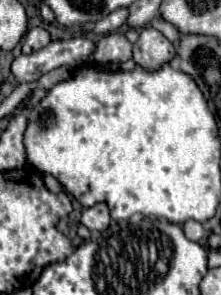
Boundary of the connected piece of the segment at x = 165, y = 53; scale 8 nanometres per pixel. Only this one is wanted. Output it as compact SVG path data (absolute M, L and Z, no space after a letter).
M144 27L140 31L140 39L134 43L134 61L146 71L156 71L164 63L170 63L174 53L174 45L152 27Z

